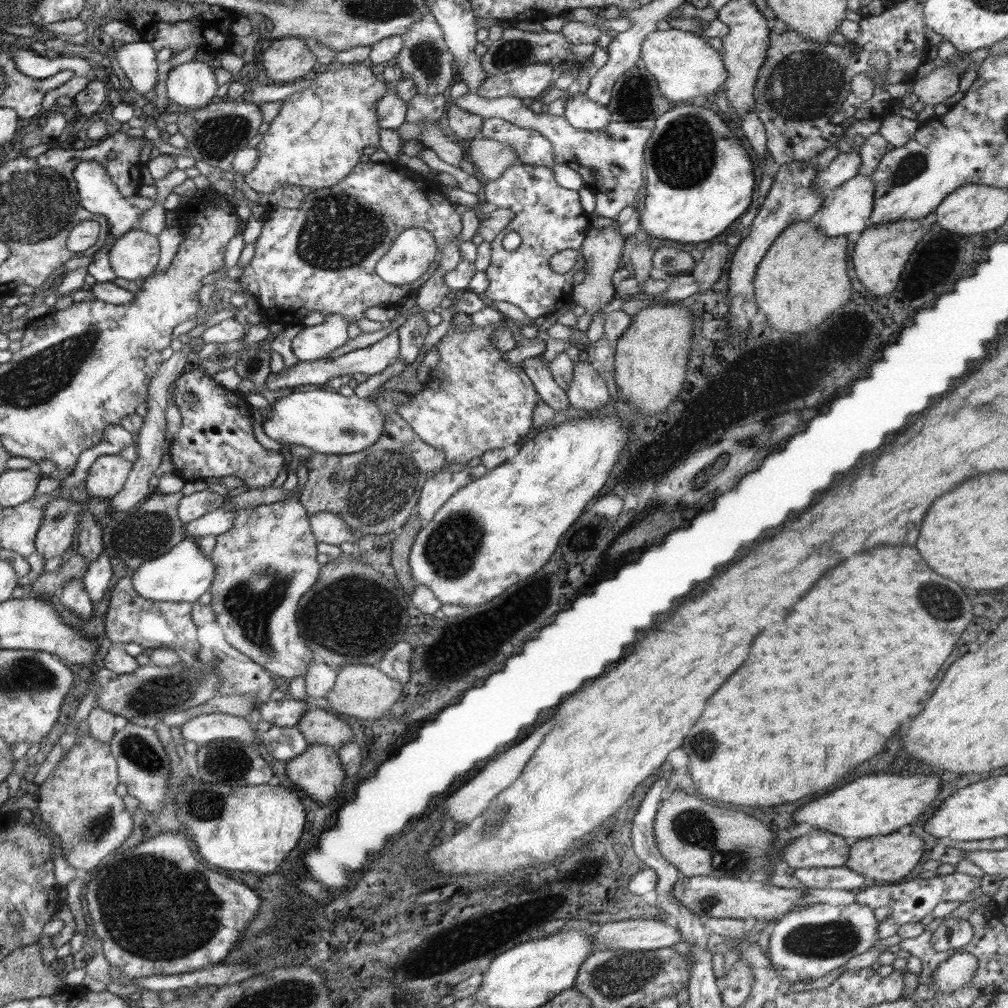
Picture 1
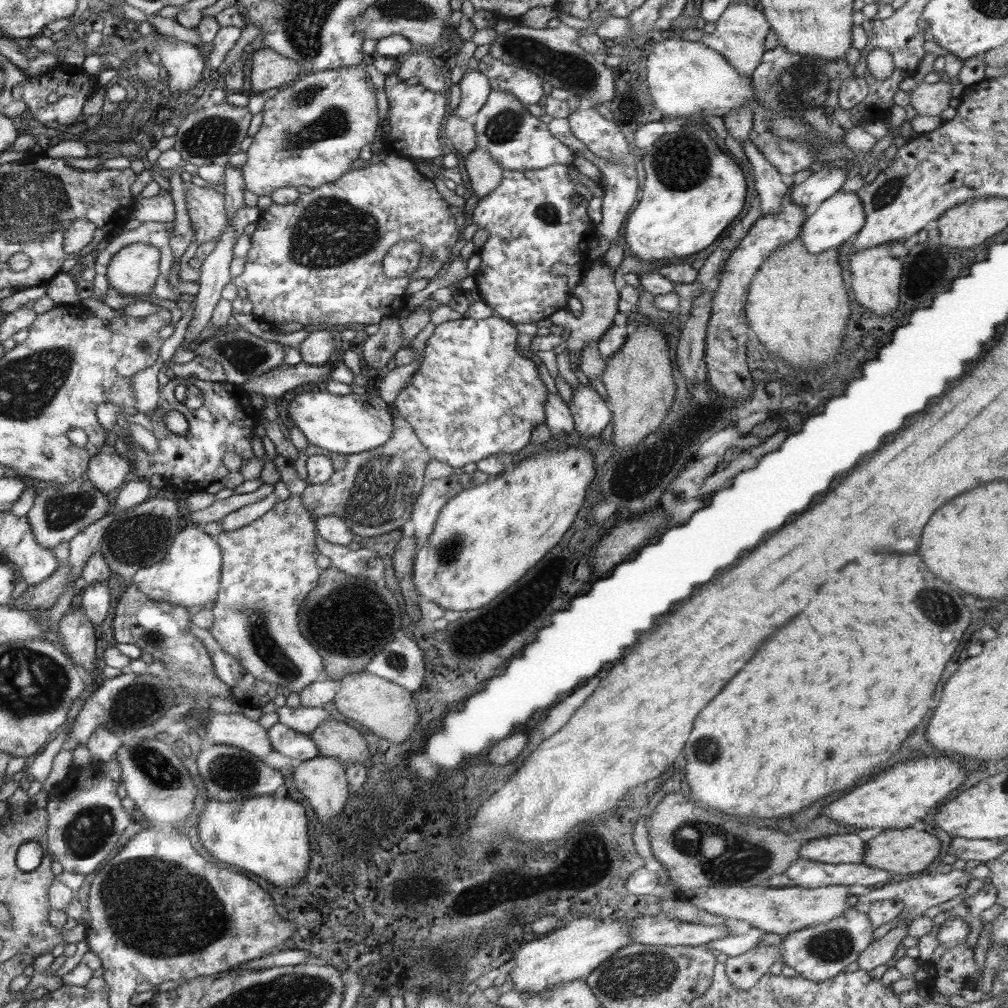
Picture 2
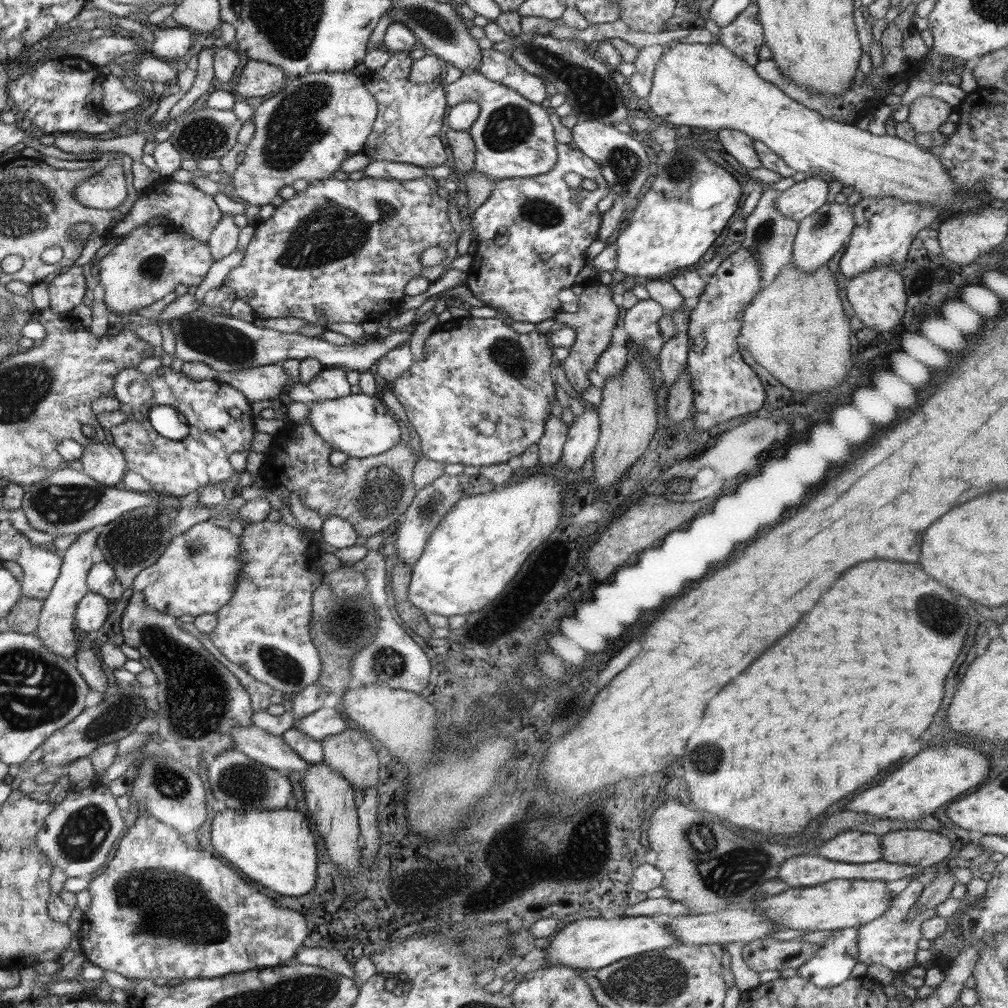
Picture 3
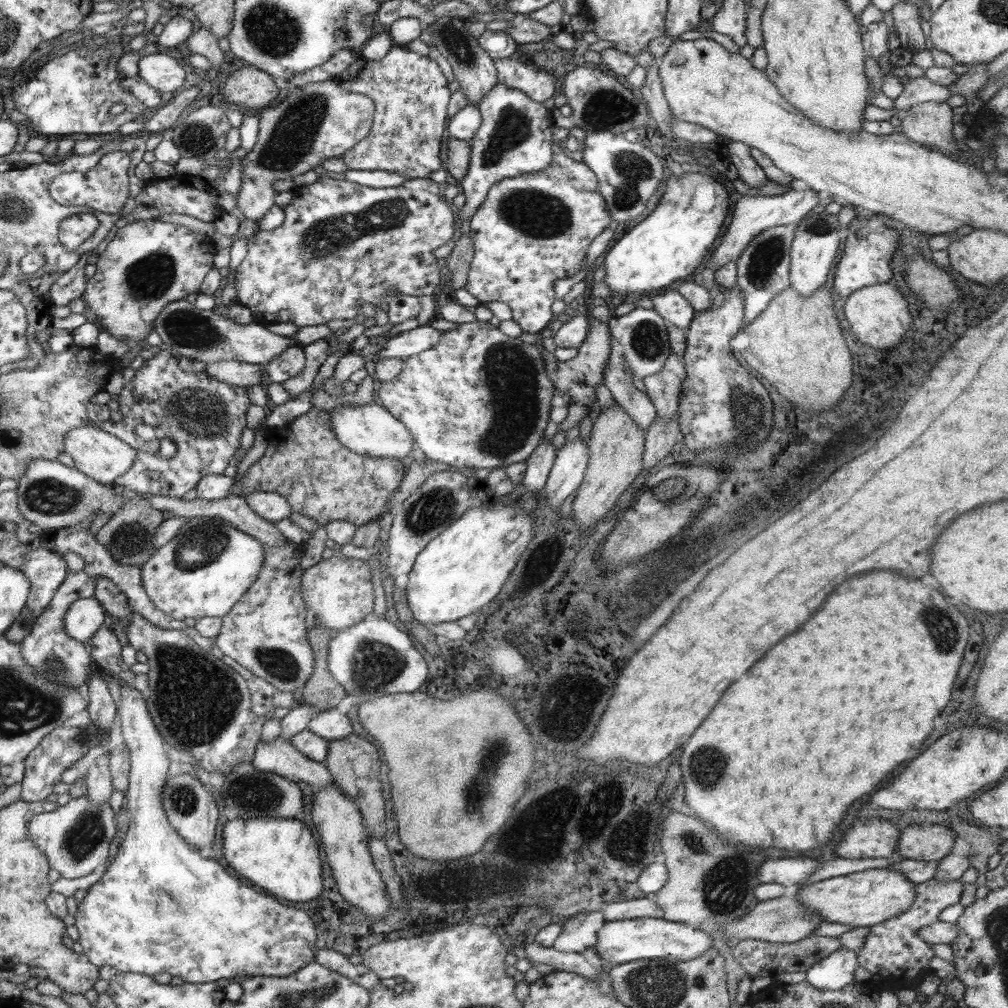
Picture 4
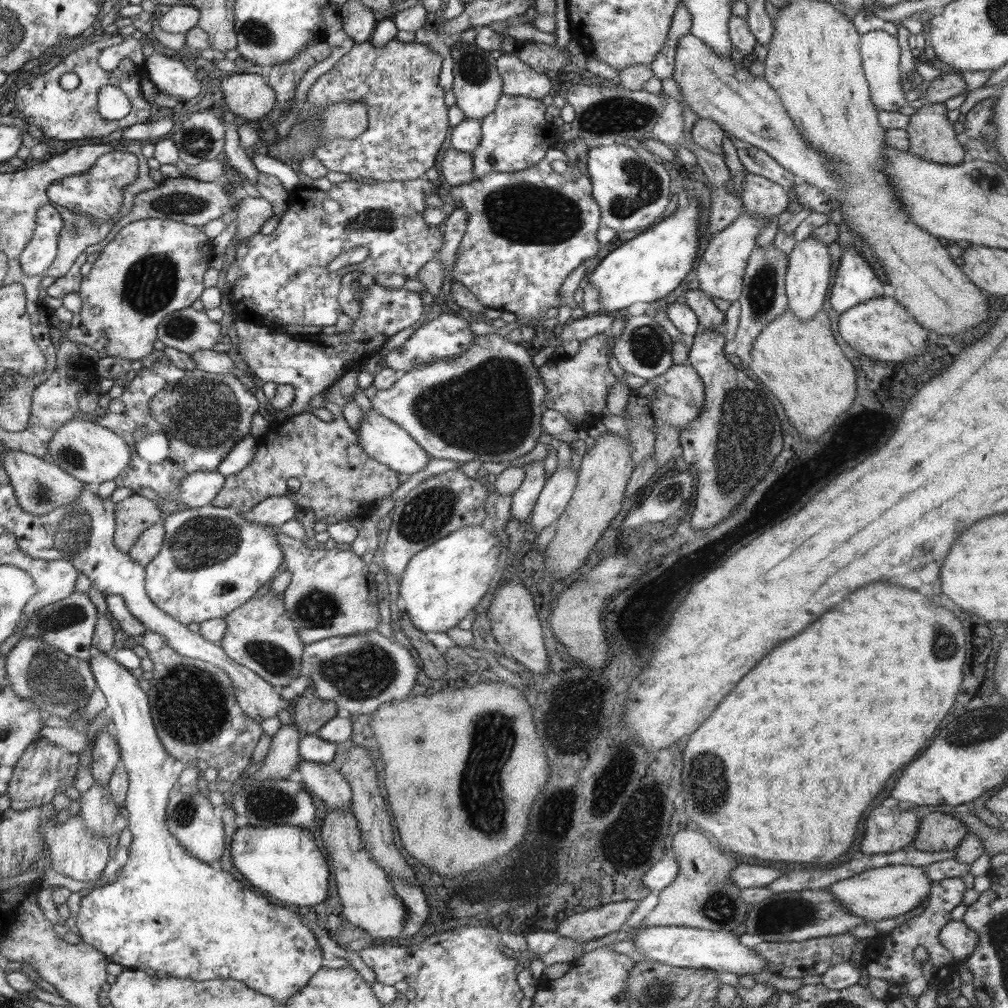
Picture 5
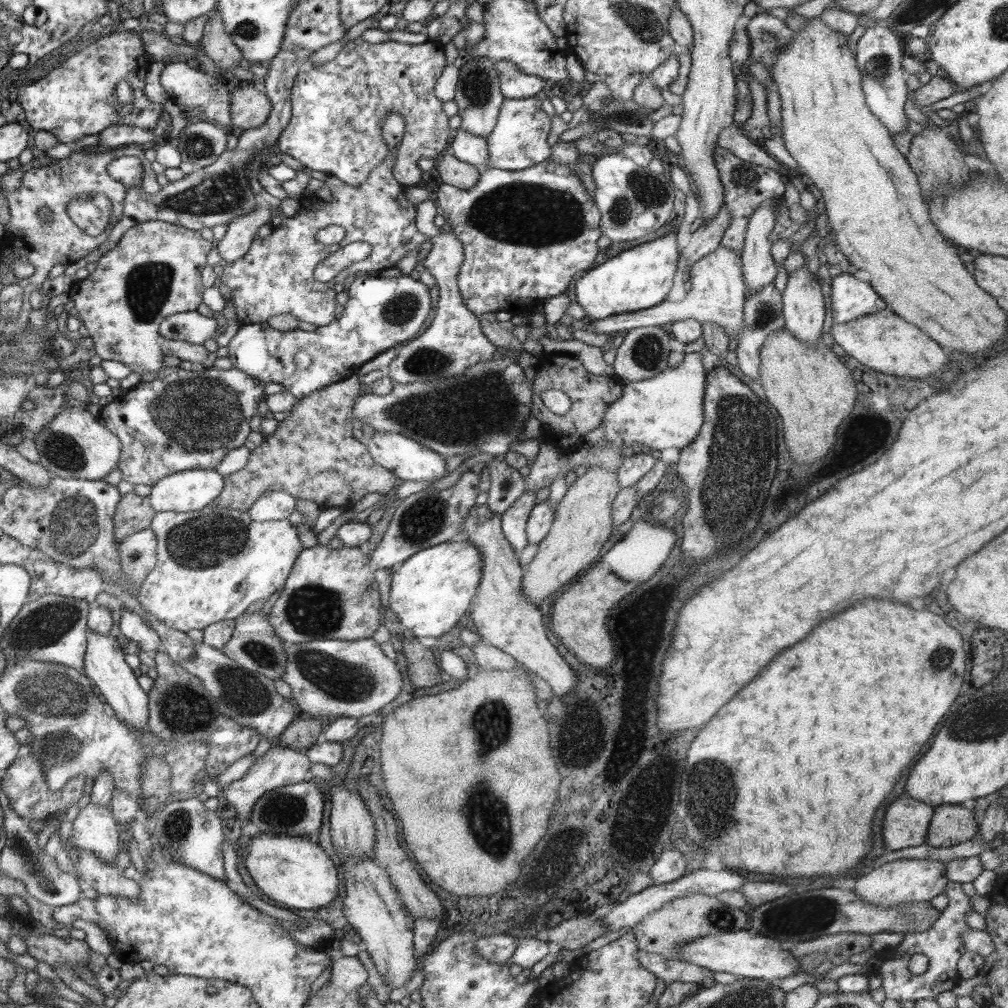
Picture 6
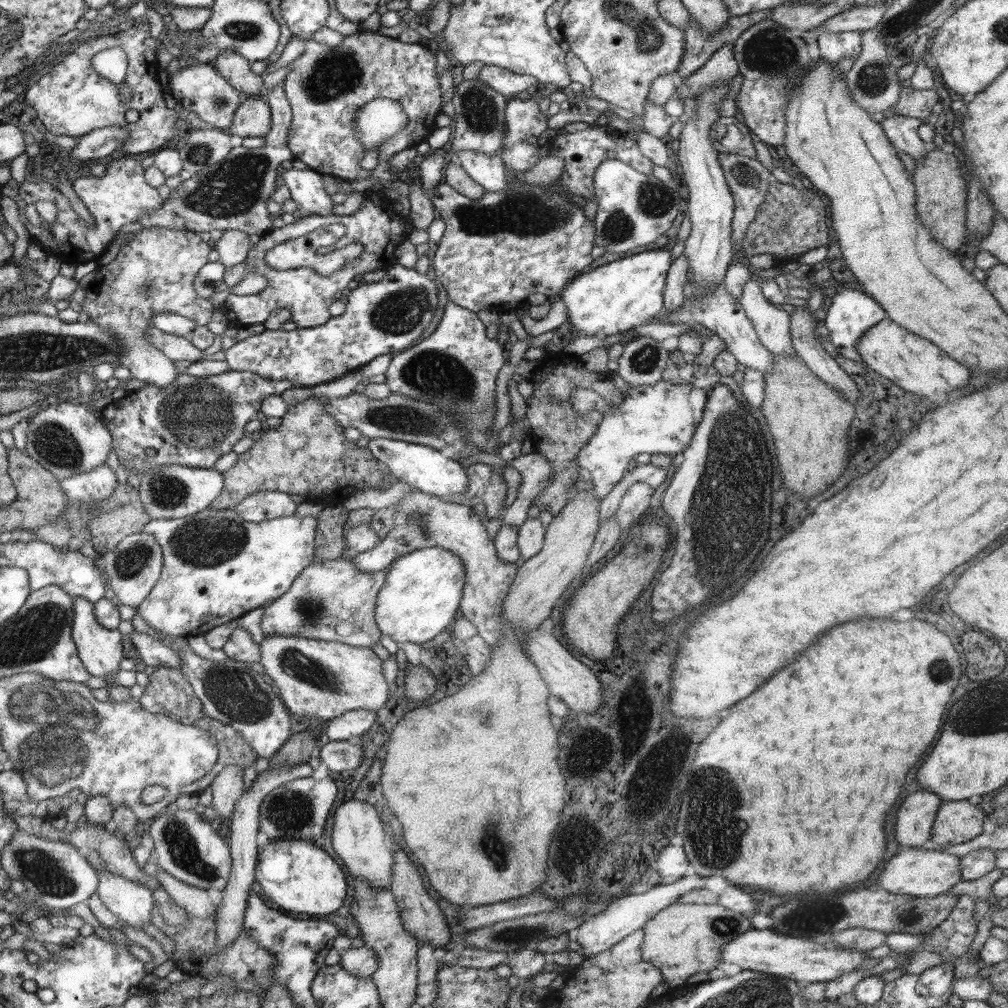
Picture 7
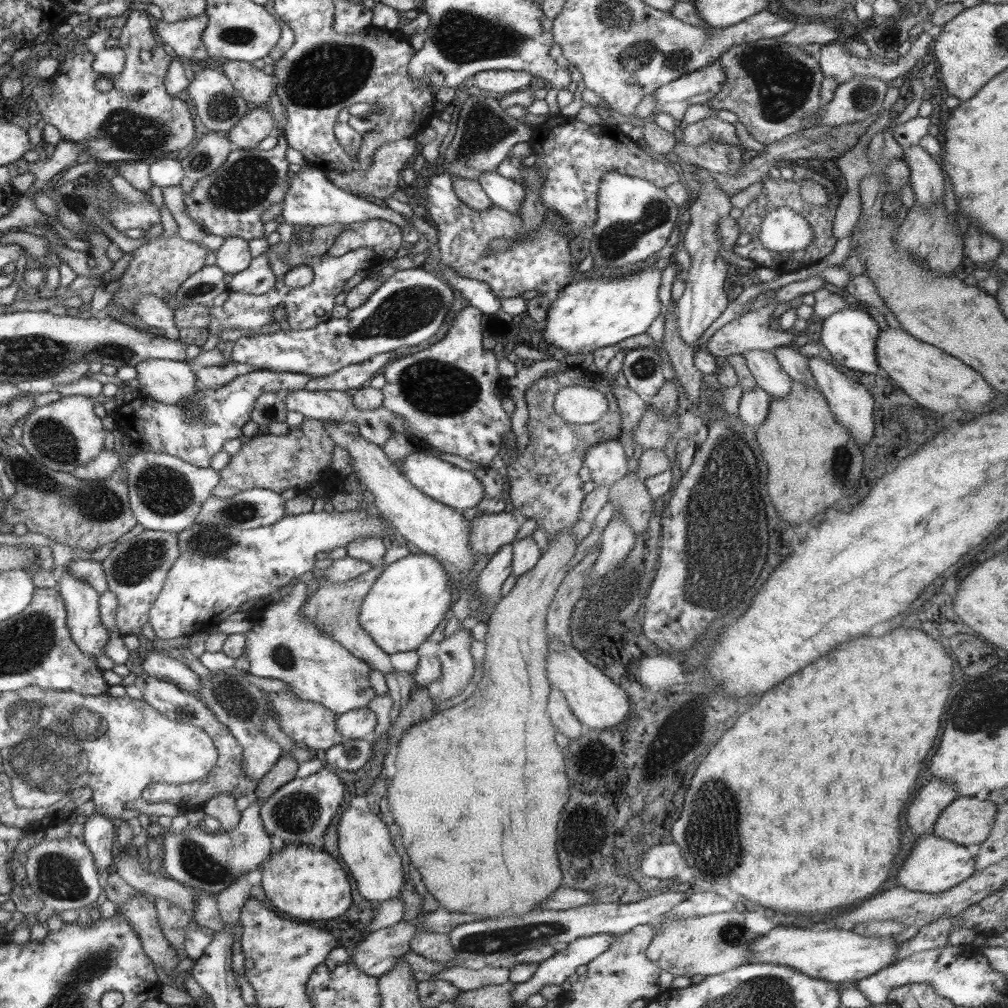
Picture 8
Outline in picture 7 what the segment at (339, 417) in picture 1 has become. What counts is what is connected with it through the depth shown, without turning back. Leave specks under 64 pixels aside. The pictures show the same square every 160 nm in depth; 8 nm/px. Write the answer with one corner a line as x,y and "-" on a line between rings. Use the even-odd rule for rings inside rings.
383,438
370,439
367,448
374,458
386,464
393,480
405,482
417,490
436,495
446,502
450,503
453,494
464,492
468,486
468,477
462,465
454,459
443,456
439,449

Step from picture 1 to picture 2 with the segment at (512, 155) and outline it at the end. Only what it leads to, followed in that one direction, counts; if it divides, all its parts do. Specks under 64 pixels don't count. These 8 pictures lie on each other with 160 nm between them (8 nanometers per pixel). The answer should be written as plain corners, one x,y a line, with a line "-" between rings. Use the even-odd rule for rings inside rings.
476,147
464,157
464,165
470,178
470,188
475,200
486,198
498,188
503,177
503,168
484,148

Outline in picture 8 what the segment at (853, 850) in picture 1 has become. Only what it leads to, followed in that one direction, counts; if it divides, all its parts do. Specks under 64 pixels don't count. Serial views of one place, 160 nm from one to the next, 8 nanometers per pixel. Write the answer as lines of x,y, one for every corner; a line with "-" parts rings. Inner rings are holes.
959,796
938,816
933,833
962,846
979,845
989,837
995,814
996,804
992,801

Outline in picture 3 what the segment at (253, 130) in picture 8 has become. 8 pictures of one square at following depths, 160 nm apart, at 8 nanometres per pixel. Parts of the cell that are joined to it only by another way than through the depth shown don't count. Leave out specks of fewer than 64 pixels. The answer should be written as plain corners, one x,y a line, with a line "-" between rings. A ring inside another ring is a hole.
249,59
238,78
237,98
264,97
282,91
288,75
279,66
260,60

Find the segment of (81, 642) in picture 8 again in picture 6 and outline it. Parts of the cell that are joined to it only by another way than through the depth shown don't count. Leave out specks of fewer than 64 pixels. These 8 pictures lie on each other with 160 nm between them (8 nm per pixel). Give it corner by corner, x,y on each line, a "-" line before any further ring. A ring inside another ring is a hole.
91,629
88,636
84,672
98,686
100,694
104,696
104,700
114,709
120,720
125,721
135,730
143,730
149,726
149,693
144,692
140,687
136,674
126,662
125,654
116,637
93,632

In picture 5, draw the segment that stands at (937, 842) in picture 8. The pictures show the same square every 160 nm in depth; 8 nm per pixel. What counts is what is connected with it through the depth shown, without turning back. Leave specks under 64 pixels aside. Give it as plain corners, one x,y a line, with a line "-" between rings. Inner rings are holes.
896,864
865,870
856,876
829,884
825,889
833,894
848,914
876,922
902,916
920,906
928,898
932,881
925,875
925,867

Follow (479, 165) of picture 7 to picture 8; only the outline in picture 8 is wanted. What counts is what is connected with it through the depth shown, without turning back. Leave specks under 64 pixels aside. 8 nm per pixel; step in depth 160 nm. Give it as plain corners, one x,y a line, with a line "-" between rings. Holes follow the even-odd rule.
496,171
483,172
477,178
477,182
482,186
493,205
520,214
521,205
525,200
525,190
522,184
514,181

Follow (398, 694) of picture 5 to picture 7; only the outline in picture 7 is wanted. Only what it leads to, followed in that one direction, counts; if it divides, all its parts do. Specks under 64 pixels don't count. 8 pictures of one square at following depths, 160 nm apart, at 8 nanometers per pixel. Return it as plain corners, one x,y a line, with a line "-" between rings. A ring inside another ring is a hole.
264,635
260,643
262,655
258,662
266,670
266,674
274,680
281,692
282,700
287,704
290,712
301,718
321,718
325,722
338,718
351,710
372,710
377,712
388,701
388,682
382,672
383,662
371,648
358,648
336,641
326,642
304,636
276,636

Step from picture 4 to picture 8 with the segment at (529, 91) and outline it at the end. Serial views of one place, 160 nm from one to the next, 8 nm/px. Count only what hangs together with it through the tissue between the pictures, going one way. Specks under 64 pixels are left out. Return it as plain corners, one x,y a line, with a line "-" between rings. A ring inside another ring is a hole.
488,70
474,76
473,90
494,93
516,93
529,88
532,75
529,72

